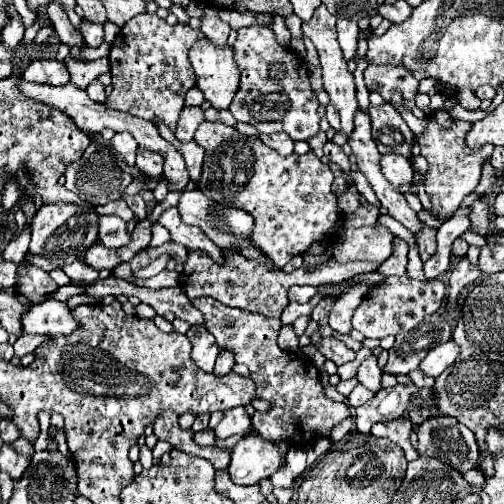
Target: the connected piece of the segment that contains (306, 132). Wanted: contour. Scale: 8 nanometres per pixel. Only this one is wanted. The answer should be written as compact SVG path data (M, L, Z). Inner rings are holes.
M269 15L255 17L257 23L239 29L237 39L233 43L233 59L241 71L241 83L229 111L237 121L257 127L259 133L285 131L287 135L291 135L293 141L307 141L319 131L319 101L311 91L307 62L297 57L289 47L277 43L269 27Z

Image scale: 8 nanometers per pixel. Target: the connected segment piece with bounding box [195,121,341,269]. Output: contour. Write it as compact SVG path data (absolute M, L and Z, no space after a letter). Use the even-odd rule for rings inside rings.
M203 121L195 131L195 143L205 149L199 189L221 205L249 211L255 217L255 245L271 257L279 269L283 269L293 255L305 253L311 243L325 241L333 235L333 229L341 221L337 199L331 191L333 173L313 151L307 155L293 153L283 157L263 145L261 139L241 135L233 127L209 121Z

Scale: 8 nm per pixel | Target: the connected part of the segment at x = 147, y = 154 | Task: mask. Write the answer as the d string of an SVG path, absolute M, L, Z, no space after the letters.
M137 151L137 167L153 179L159 179L163 175L163 157L151 151Z

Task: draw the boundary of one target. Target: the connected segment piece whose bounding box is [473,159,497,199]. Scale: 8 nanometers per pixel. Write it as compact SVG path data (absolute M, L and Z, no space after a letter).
M485 159L483 171L481 171L481 181L479 181L479 185L475 187L473 193L475 193L479 199L483 199L483 197L487 197L495 187L497 187L495 169L493 169L493 165L491 165L491 159Z

